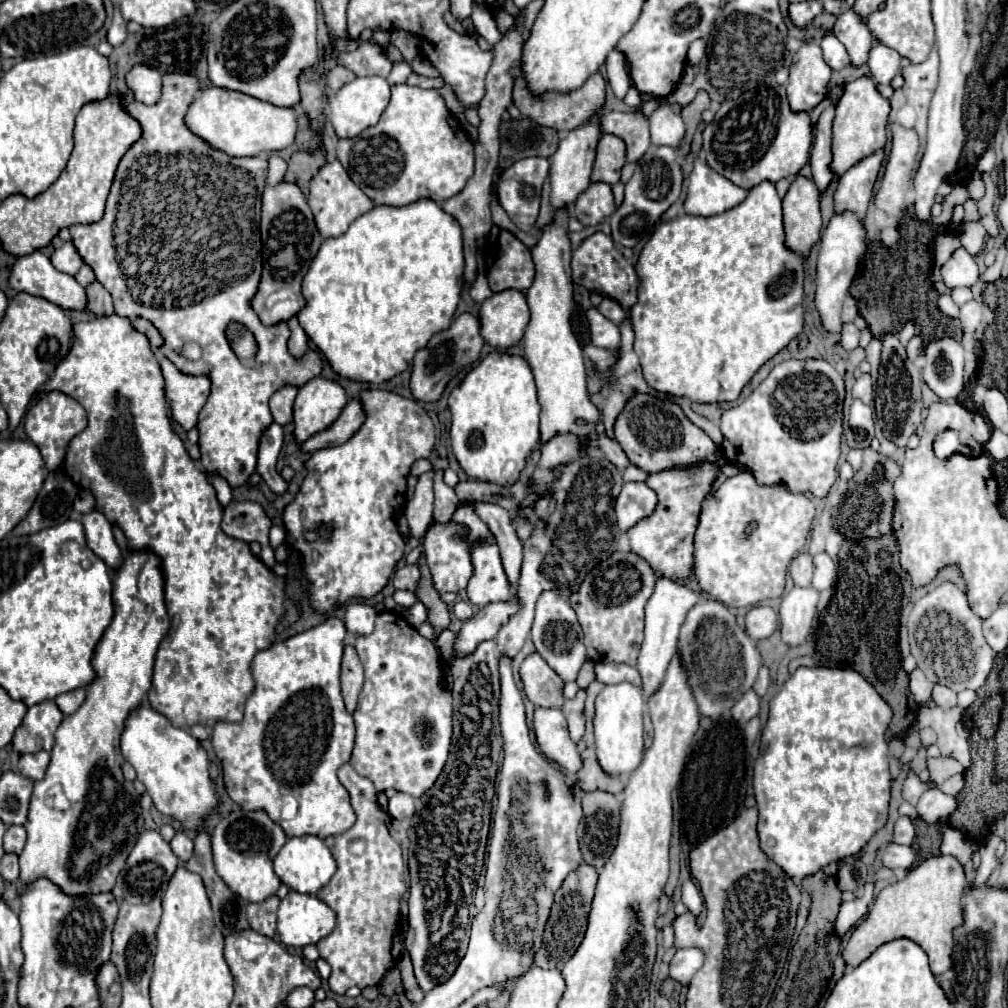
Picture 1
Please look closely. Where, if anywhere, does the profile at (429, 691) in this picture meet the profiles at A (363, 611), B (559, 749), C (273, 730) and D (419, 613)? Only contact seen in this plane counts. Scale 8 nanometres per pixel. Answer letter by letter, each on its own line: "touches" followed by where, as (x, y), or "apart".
A: touches (372, 629)
B: apart
C: touches (354, 737)
D: touches (407, 621)

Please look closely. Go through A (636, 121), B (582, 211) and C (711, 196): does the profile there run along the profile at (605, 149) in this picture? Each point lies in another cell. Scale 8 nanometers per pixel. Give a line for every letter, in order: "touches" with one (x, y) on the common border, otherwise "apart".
A: touches (621, 139)
B: touches (601, 181)
C: apart

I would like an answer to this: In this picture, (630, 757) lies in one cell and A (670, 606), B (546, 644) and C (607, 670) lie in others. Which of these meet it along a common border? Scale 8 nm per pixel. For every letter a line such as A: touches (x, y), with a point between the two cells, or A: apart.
A: touches (642, 694)
B: apart
C: touches (621, 681)

